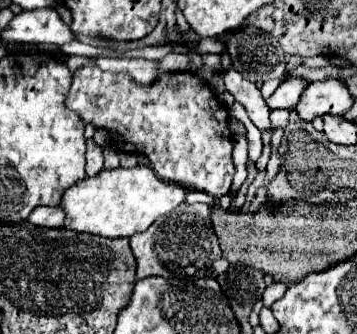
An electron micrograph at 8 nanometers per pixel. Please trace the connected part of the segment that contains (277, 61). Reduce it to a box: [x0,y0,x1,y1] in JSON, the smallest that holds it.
[227,25,287,85]

